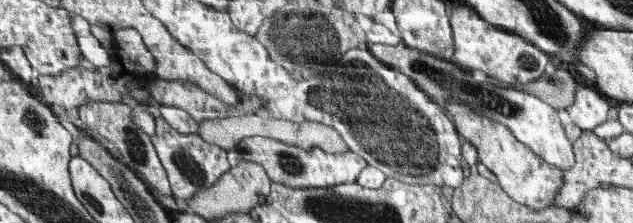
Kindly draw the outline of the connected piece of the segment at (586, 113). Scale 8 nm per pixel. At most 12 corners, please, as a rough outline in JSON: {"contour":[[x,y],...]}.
{"contour":[[590,86],[578,87],[566,111],[583,132],[604,122],[613,104]]}

